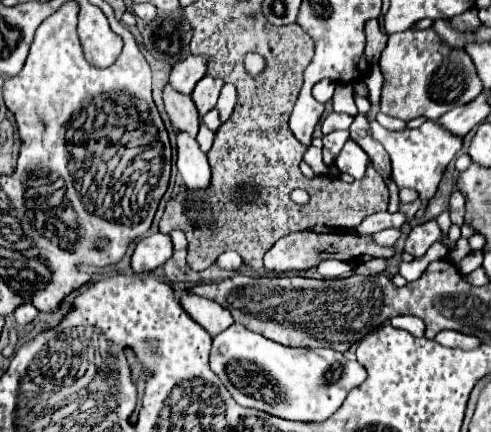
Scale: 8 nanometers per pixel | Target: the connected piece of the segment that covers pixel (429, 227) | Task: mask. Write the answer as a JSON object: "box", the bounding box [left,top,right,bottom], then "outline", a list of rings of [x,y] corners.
{"box":[405,220,441,258],"outline":[[[435,220],[419,224],[409,232],[409,236],[405,240],[405,252],[415,258],[421,258],[421,256],[425,256],[429,246],[439,238],[441,238],[441,230]]]}

